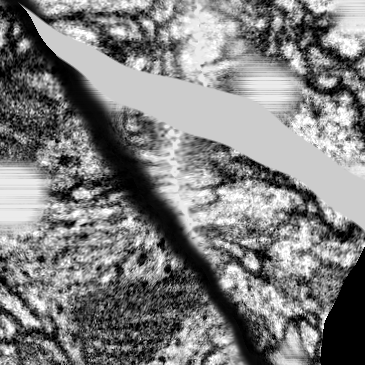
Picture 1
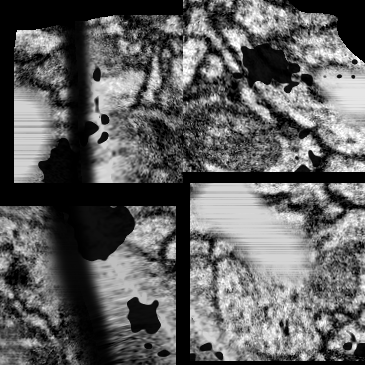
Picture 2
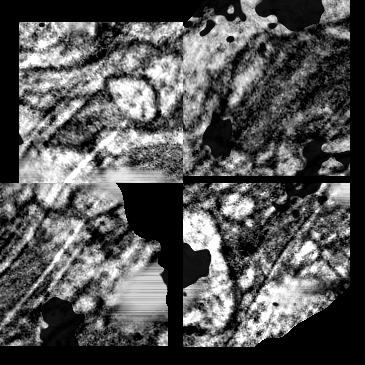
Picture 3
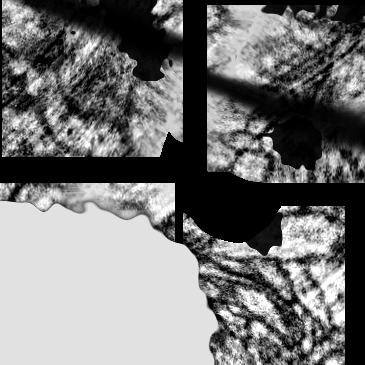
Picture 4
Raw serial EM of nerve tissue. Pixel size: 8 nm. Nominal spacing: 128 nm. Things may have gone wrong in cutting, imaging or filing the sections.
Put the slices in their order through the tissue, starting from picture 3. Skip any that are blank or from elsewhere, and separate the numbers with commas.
3, 2, 1, 4

